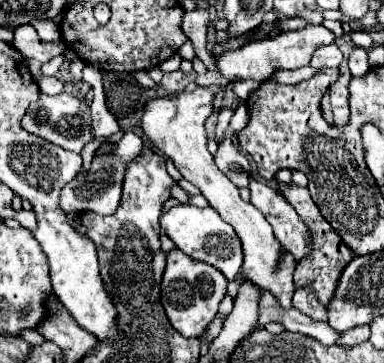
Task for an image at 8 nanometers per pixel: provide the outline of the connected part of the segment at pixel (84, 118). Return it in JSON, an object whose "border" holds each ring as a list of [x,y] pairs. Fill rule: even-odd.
{"border":[[[59,93],[59,95],[39,95],[39,101],[27,109],[21,121],[23,129],[27,129],[33,135],[39,135],[41,139],[47,139],[55,145],[61,145],[67,151],[81,153],[83,145],[93,139],[91,135],[91,109],[87,101],[81,101],[69,93]]]}

